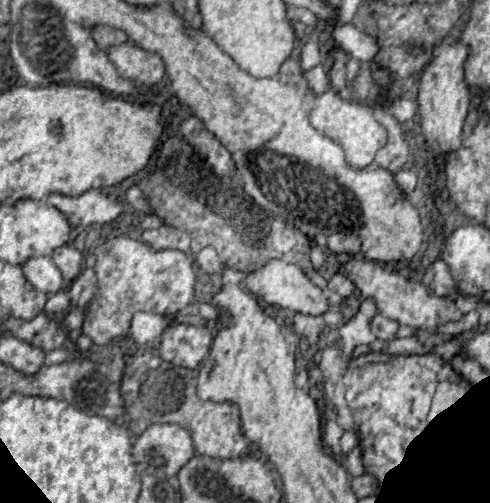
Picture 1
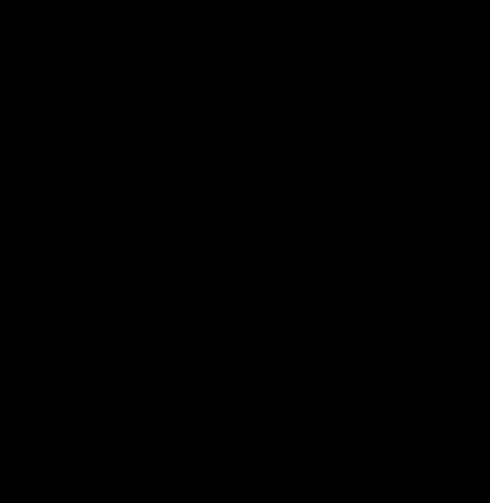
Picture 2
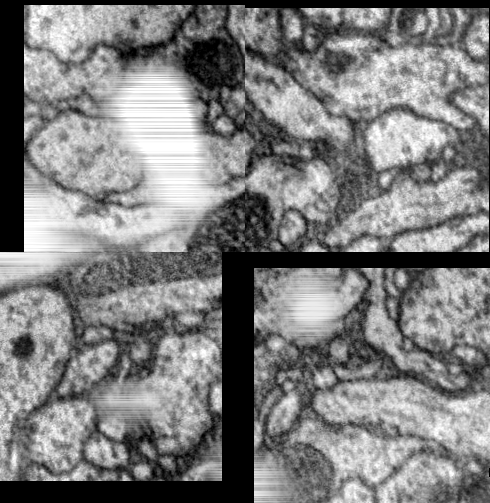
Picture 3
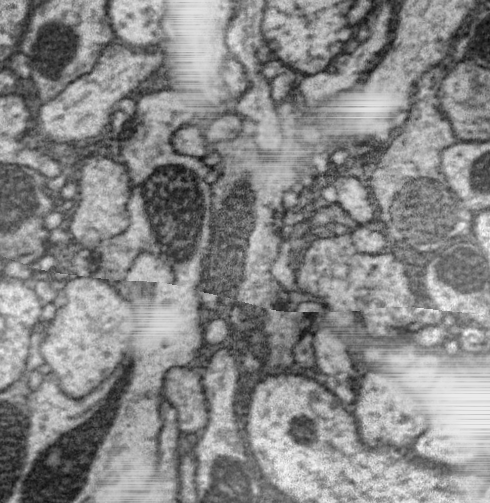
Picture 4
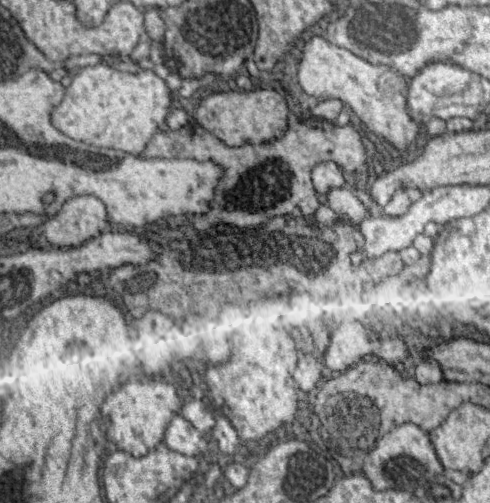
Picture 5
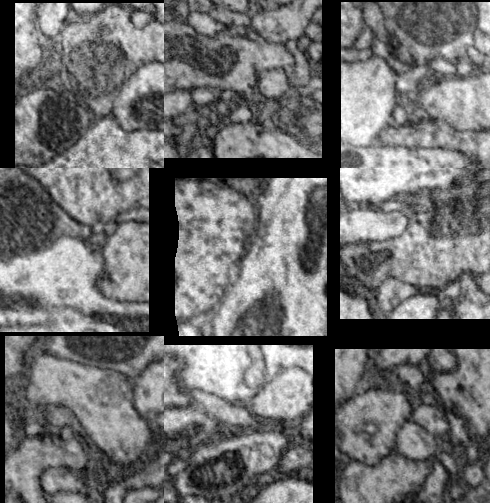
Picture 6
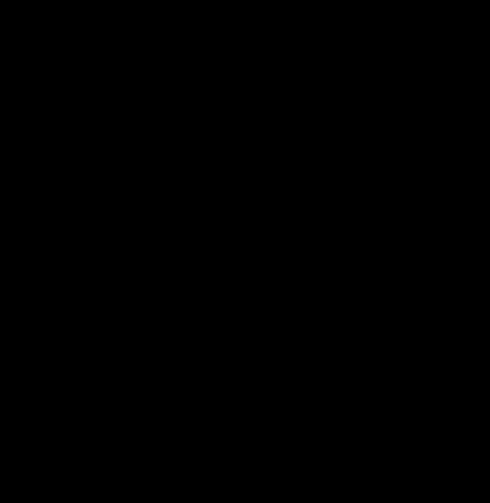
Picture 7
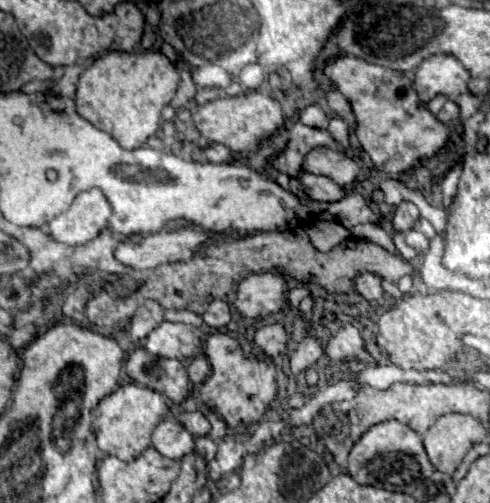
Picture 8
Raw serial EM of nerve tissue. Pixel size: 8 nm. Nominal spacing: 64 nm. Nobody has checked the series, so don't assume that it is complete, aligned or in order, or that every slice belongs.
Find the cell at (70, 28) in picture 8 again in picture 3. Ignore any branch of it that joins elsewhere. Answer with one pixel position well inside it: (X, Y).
(38, 73)

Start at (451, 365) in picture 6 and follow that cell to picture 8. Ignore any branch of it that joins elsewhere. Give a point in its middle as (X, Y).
(198, 369)

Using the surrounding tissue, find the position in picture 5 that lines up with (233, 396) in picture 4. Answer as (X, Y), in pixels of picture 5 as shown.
(91, 269)

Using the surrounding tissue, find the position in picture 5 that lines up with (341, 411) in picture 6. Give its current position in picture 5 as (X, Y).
(113, 398)

